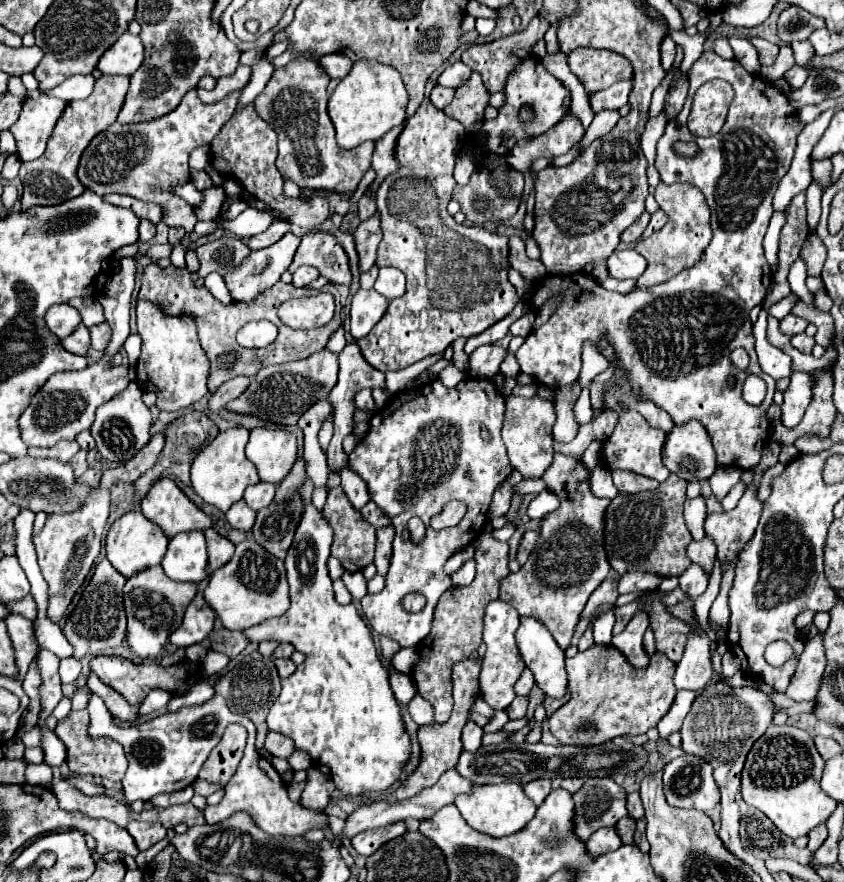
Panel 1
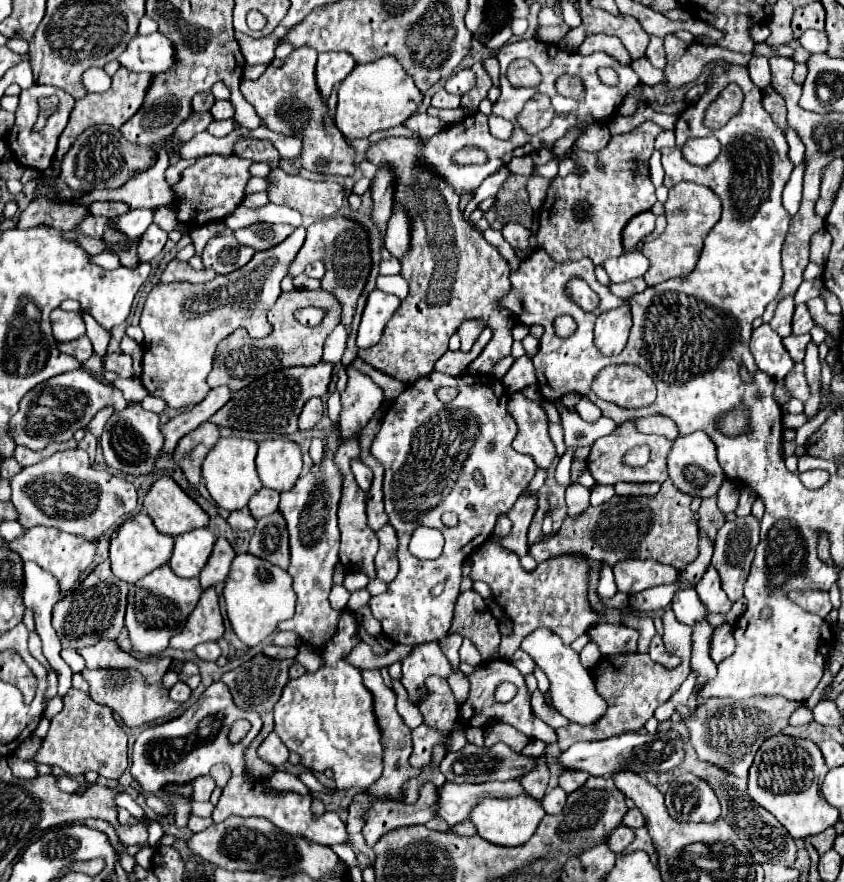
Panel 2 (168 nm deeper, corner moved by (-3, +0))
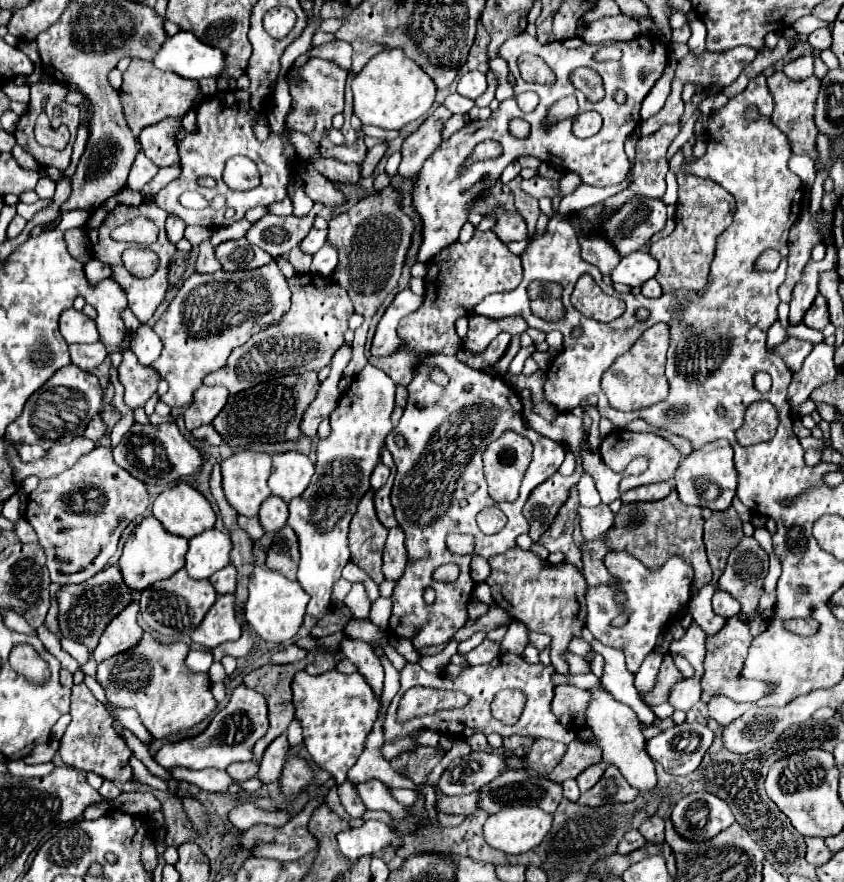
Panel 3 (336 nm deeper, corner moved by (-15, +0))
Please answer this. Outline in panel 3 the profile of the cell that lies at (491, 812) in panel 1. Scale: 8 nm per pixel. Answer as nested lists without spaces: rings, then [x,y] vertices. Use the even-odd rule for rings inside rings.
[[[507,806],[491,814],[483,824],[489,846],[507,854],[523,854],[543,842],[553,816],[539,806]]]

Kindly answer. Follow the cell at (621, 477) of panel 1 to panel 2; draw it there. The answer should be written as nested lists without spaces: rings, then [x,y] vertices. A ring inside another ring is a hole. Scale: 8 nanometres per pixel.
[[[617,482],[615,484],[615,492],[619,496],[651,496],[659,492],[659,484],[651,482],[651,484],[627,484],[627,482]]]

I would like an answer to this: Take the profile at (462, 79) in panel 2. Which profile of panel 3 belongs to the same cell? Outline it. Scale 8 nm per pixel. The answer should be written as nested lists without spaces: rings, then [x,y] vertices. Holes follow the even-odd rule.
[[[479,70],[463,74],[457,84],[457,92],[465,98],[471,98],[471,100],[481,96],[485,92],[485,88],[487,88],[487,80],[485,80],[485,74]]]

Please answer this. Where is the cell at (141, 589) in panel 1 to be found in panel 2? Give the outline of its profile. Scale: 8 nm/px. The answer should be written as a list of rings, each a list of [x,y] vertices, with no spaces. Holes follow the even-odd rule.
[[[161,566],[135,582],[129,588],[129,598],[127,598],[127,616],[125,616],[125,626],[129,630],[133,650],[143,656],[155,656],[163,652],[169,646],[171,636],[179,634],[183,630],[191,610],[197,606],[201,596],[201,586],[197,578],[179,578],[173,574],[169,566]]]

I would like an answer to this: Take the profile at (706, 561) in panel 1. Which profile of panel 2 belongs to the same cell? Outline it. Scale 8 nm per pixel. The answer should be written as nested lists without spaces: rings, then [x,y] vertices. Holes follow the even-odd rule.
[[[713,566],[707,568],[705,576],[697,582],[695,590],[697,590],[701,602],[707,606],[709,612],[729,612],[731,602],[723,594],[721,582],[719,582],[719,574],[717,574],[717,570]]]

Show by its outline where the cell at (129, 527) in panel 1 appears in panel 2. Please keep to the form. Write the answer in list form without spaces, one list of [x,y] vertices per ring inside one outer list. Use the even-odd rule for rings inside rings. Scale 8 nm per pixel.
[[[139,512],[139,514],[131,516],[129,520],[125,520],[111,536],[111,566],[113,566],[113,574],[117,578],[129,582],[129,584],[135,584],[139,578],[147,576],[155,568],[169,564],[171,550],[173,550],[173,538],[161,534],[153,526],[149,516],[145,512]]]

